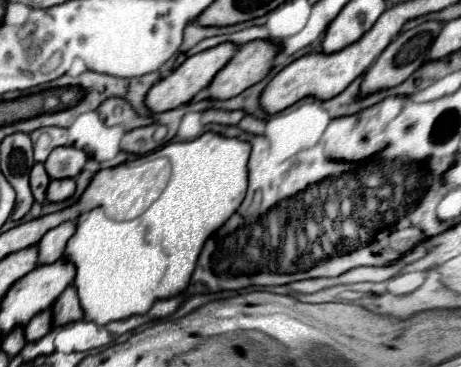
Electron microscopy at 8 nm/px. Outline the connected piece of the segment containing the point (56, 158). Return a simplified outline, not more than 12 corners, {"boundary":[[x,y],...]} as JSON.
{"boundary":[[55,147],[45,161],[51,179],[75,177],[87,157],[77,147]]}

